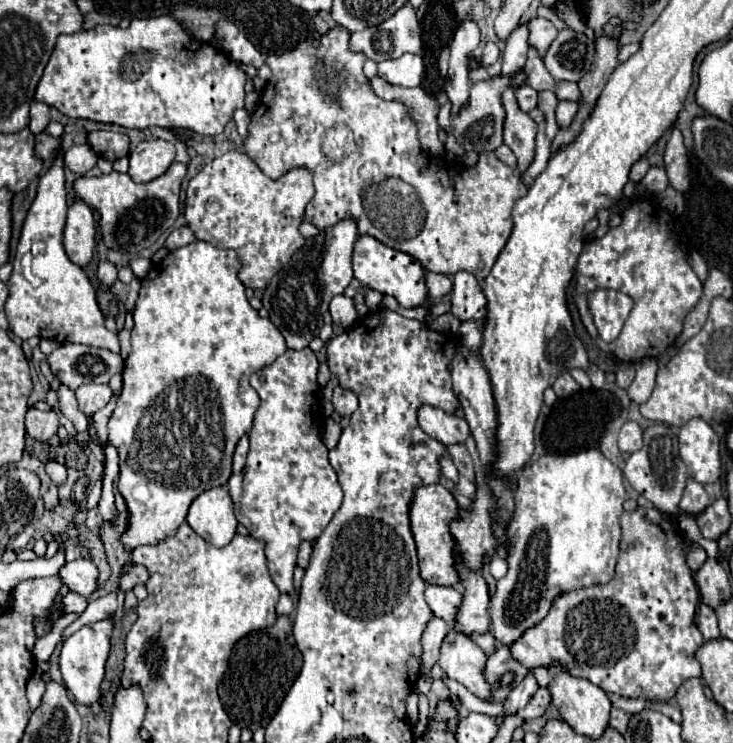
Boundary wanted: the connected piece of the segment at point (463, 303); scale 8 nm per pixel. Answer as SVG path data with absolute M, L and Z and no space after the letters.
M459 271L453 277L453 291L451 299L451 313L459 321L475 321L477 325L485 323L485 295L475 275L467 271Z

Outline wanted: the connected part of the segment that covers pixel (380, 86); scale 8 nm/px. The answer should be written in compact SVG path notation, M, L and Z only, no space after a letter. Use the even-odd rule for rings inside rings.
M379 75L371 79L373 91L385 99L385 101L401 101L409 107L409 117L415 121L419 131L419 141L423 151L427 151L433 157L441 157L441 143L437 137L439 123L439 101L429 95L423 87L393 87L391 83L385 83Z

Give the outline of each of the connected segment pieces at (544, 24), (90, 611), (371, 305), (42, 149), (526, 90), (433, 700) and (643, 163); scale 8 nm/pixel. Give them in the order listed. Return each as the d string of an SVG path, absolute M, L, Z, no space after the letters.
M535 17L529 21L529 45L533 45L541 57L545 57L551 41L557 37L557 29L551 21Z
M111 592L103 597L89 603L80 617L71 623L61 634L62 643L73 633L84 625L106 619L114 614L114 609L118 607L117 594Z
M368 289L365 294L365 303L369 309L369 312L377 310L382 302L383 295L378 291Z
M39 133L35 135L35 155L43 161L49 161L55 157L57 153L57 147L59 147L59 139L47 135L47 133Z
M521 85L517 91L517 101L519 101L519 107L523 111L531 111L535 105L537 105L537 91L531 87L531 85Z
M442 679L433 680L431 689L427 693L427 697L430 705L430 722L432 720L432 716L435 712L435 708L439 700L450 699L457 704L460 704L459 697L448 689Z
M645 157L639 159L639 161L633 165L633 169L631 169L631 181L639 183L639 181L645 177L645 173L647 173L649 167L651 167L651 165L649 165L649 161L647 161Z

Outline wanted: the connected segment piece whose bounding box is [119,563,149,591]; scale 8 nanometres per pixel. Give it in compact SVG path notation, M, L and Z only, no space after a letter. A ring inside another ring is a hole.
M131 563L129 565L129 571L121 577L121 591L129 591L129 589L133 589L137 583L145 583L149 579L149 573L147 573L147 569L145 567L141 567L141 565L135 565L135 563Z

